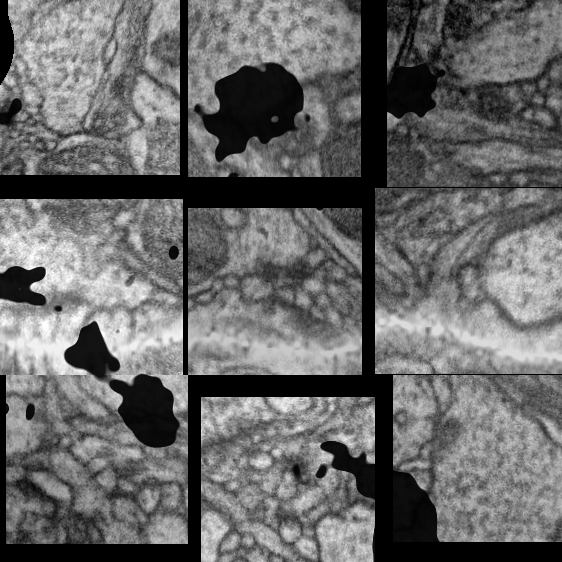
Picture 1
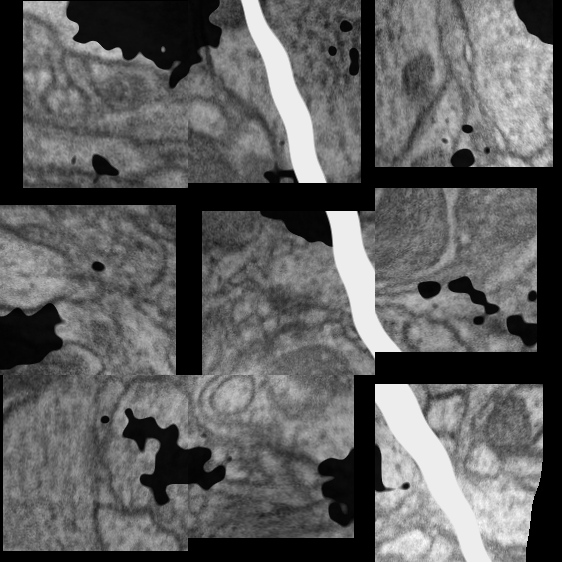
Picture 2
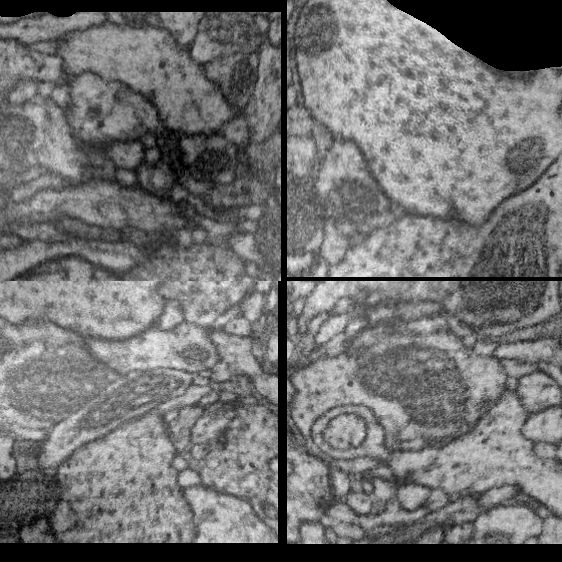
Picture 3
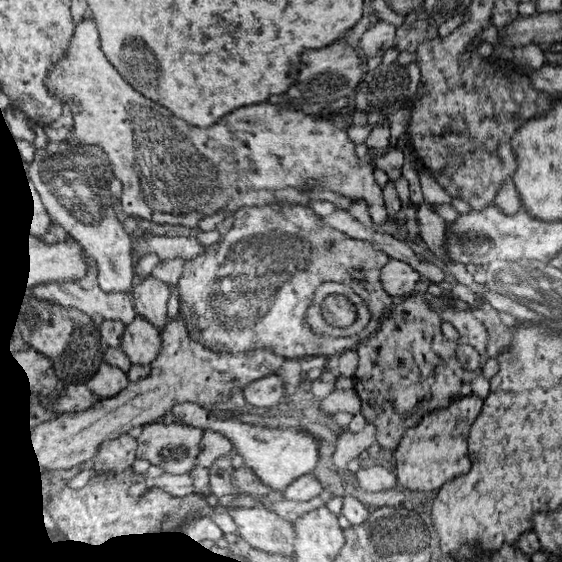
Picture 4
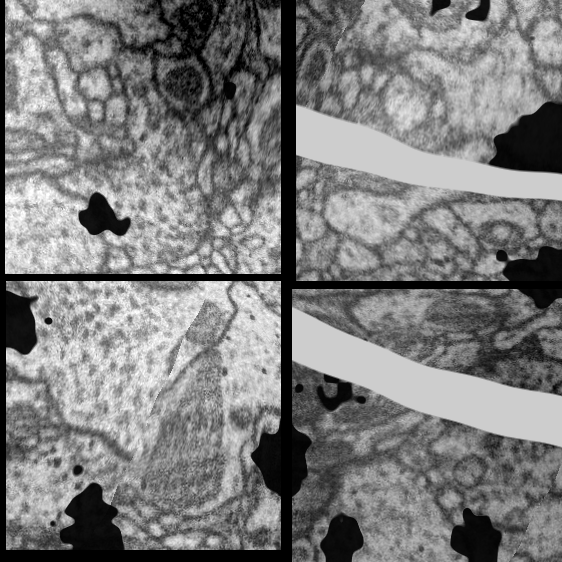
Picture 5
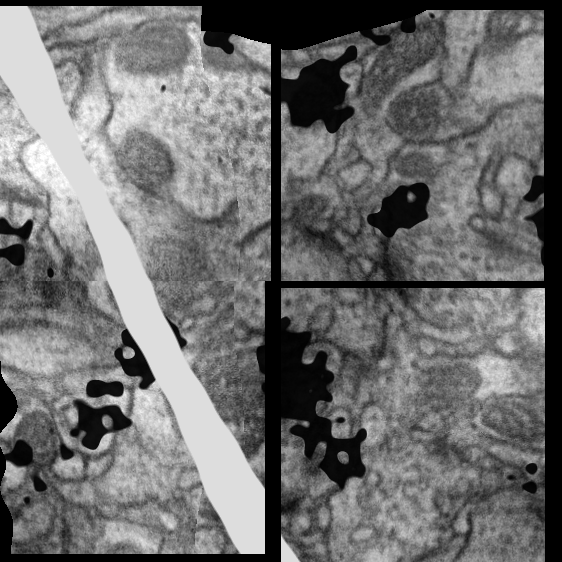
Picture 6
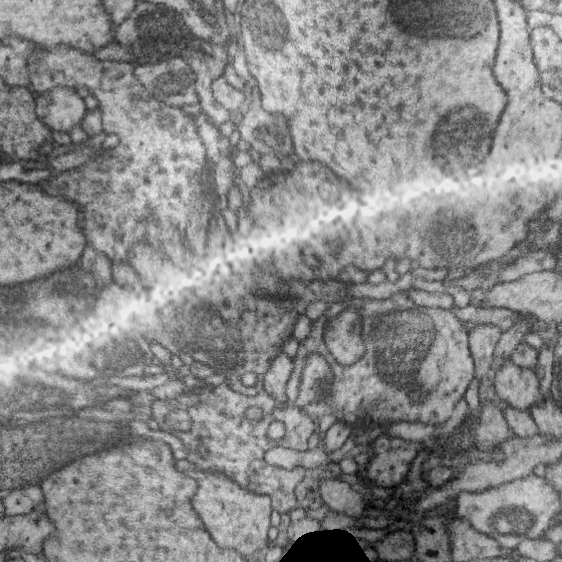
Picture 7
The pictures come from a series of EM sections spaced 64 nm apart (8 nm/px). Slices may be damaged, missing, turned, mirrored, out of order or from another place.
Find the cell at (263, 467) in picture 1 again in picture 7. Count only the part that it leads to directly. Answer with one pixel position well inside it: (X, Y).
(335, 438)

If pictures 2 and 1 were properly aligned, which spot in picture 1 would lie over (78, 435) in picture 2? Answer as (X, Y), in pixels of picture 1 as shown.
(465, 427)

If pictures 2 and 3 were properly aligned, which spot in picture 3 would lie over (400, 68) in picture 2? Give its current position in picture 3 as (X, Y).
(502, 144)

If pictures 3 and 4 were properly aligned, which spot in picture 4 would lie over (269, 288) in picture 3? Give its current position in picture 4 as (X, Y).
(404, 165)

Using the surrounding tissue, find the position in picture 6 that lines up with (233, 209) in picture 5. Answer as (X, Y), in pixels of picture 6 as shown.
(354, 253)

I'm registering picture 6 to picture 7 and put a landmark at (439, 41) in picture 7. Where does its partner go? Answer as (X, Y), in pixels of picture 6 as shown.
(154, 79)

